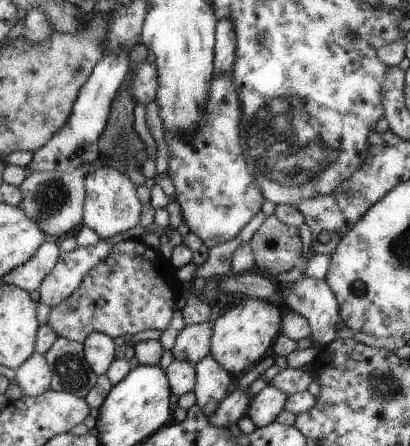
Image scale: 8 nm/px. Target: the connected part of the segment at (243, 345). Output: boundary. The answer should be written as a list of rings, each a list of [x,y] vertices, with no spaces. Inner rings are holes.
[[[246,297],[243,303],[215,321],[210,348],[212,357],[229,373],[248,371],[270,354],[275,339],[280,335],[281,317],[279,307],[270,300]]]

